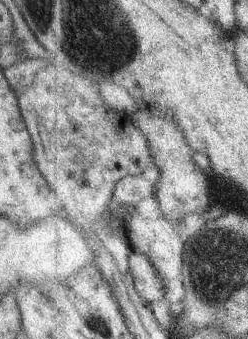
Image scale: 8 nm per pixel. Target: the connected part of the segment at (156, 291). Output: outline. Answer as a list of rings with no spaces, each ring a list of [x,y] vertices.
[[[134,251],[131,253],[134,290],[151,305],[157,301],[163,301],[163,297],[165,297],[165,283],[157,271],[159,271],[157,265],[151,263],[151,259],[143,252]]]

